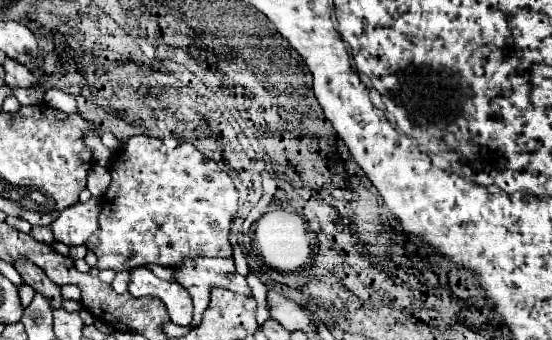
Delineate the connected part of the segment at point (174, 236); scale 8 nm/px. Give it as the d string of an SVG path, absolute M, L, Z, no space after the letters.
M130 136L128 140L124 140L122 150L114 156L112 164L110 164L110 174L112 174L112 184L106 190L106 194L102 196L102 212L100 212L100 226L94 232L94 236L90 236L90 240L86 242L86 246L90 250L94 250L94 254L98 256L98 268L110 268L114 272L120 270L132 270L138 266L146 266L146 264L160 264L166 268L180 268L186 260L194 260L200 256L208 256L208 258L232 258L232 244L228 240L230 236L230 222L236 216L240 204L238 204L238 190L232 182L232 178L210 158L206 158L194 144L190 142L182 142L176 148L168 148L160 138L152 138L152 136Z

